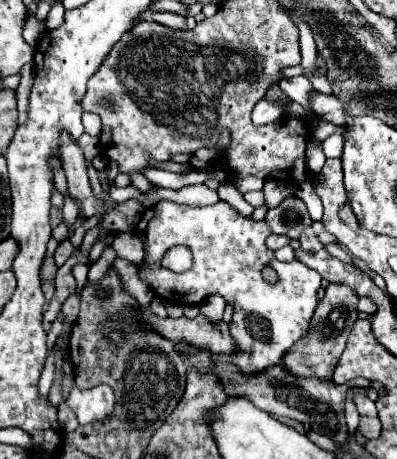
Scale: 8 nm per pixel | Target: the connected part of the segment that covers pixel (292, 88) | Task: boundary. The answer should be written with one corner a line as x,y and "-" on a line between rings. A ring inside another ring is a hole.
295,76
295,78
281,78
279,88
295,102
299,102
303,108
309,110
309,92
311,92
311,82
305,76

